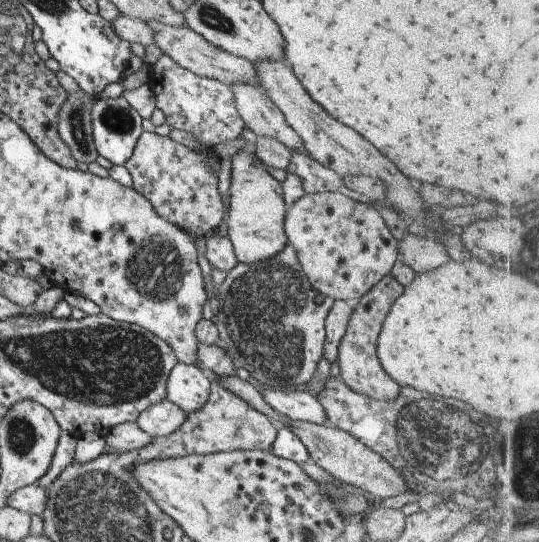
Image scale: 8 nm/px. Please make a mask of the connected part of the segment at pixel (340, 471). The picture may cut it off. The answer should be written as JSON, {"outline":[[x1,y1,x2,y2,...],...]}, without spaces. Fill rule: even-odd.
{"outline":[[291,420,287,425,308,452,309,459,324,471,329,473,335,480,344,484,354,485,365,491,369,498,383,500,384,498,398,495,408,491,408,483,388,462,375,451,363,445,349,433,326,424,313,424,305,421]]}

